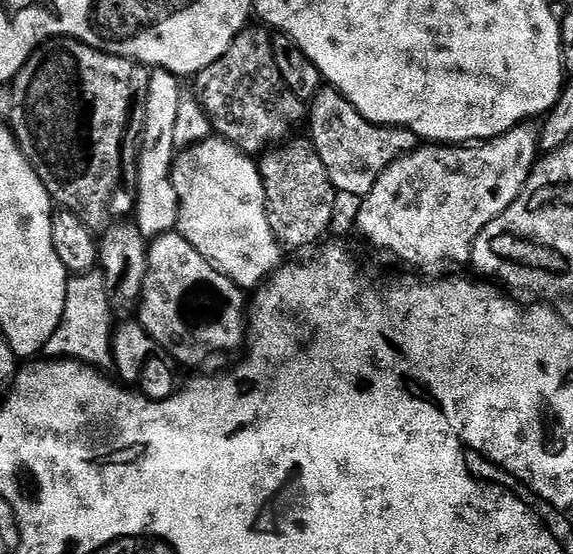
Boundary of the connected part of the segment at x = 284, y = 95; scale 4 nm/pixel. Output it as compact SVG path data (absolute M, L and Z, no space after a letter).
M250 24L243 32L239 32L239 36L235 36L231 48L227 48L227 52L223 52L223 56L219 56L215 64L208 66L195 78L195 97L205 109L205 115L211 120L214 131L250 156L260 156L282 145L294 133L293 126L299 125L300 122L302 125L307 118L306 103L299 101L295 92L291 92L291 88L283 84L283 76L279 76L279 67L275 64L273 39L274 35L264 25Z

